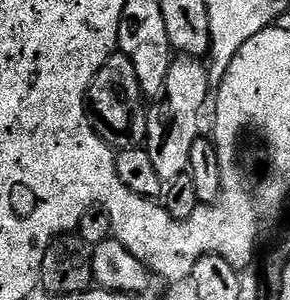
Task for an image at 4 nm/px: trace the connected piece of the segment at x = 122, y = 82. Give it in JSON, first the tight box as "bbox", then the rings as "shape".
{"bbox":[87,53,147,149],"shape":[[[114,53],[105,62],[103,69],[95,73],[89,86],[87,110],[95,133],[110,147],[124,149],[144,144],[147,133],[147,100],[139,85],[135,65],[131,65],[131,57]]]}

